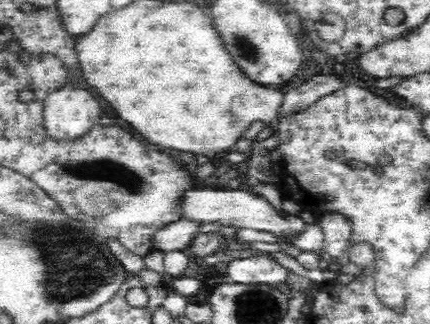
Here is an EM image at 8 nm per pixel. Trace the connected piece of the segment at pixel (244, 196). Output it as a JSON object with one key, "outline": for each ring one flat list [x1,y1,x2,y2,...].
{"outline":[[207,188,187,192,183,202,183,213,185,219,202,220,205,223,217,221,225,225,238,226,239,229,271,232,279,241,292,241,308,229,308,224,299,215,291,216,283,210,276,210,265,198,247,188,240,188,237,191,228,188]]}

